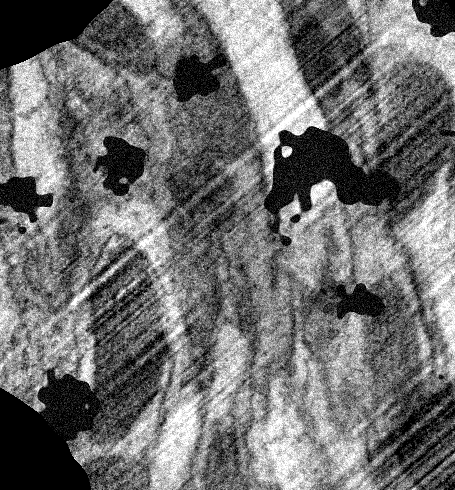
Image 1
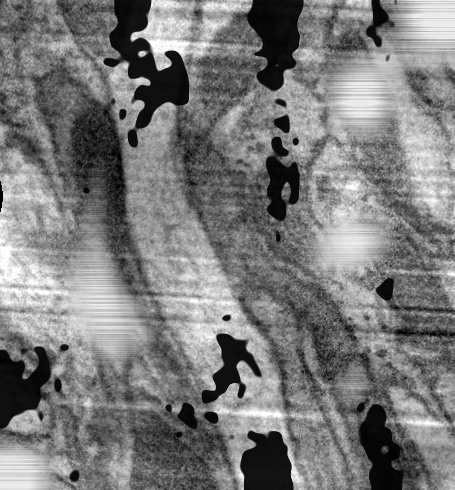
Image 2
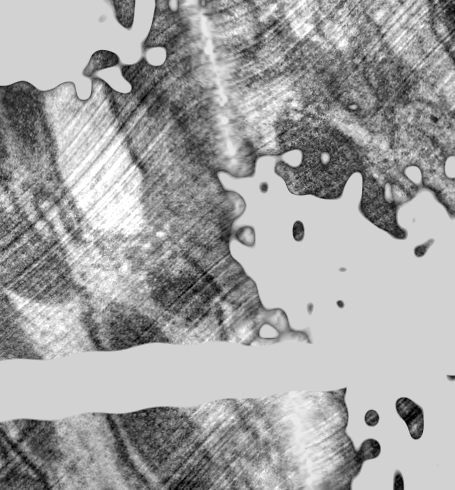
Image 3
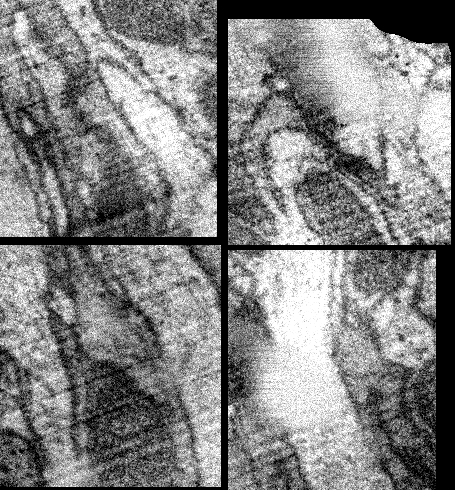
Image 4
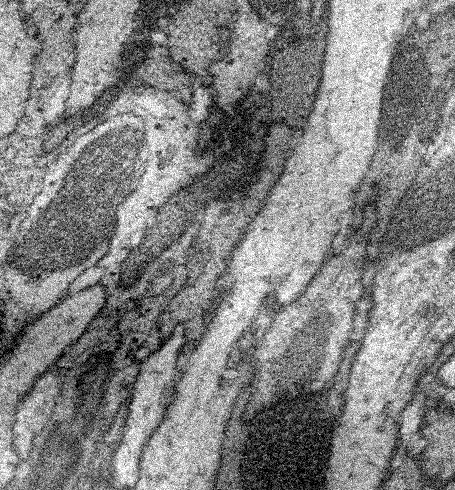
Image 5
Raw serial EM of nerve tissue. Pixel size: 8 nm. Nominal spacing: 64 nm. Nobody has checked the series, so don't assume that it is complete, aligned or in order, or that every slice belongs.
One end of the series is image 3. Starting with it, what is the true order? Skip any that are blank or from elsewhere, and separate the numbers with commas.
3, 1, 5, 4, 2

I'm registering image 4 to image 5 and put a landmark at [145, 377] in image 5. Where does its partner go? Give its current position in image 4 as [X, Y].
[46, 143]

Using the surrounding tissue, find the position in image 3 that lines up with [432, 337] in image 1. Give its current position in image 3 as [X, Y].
[123, 456]

